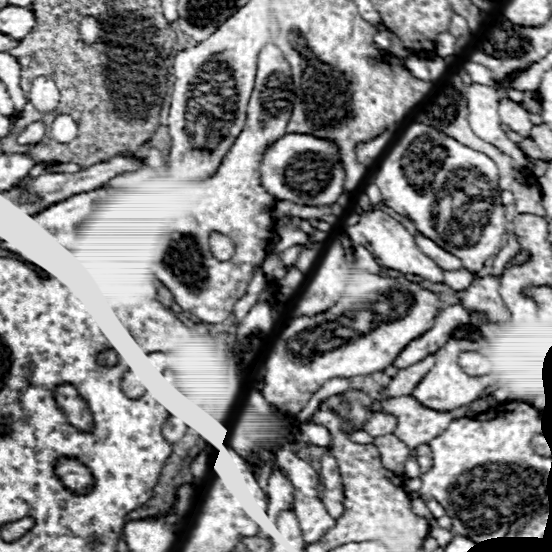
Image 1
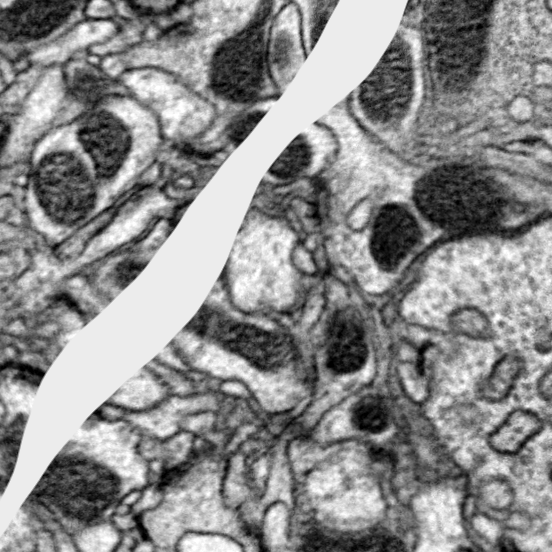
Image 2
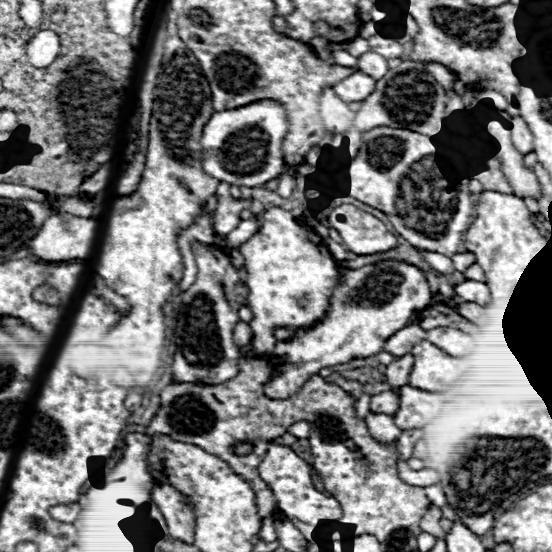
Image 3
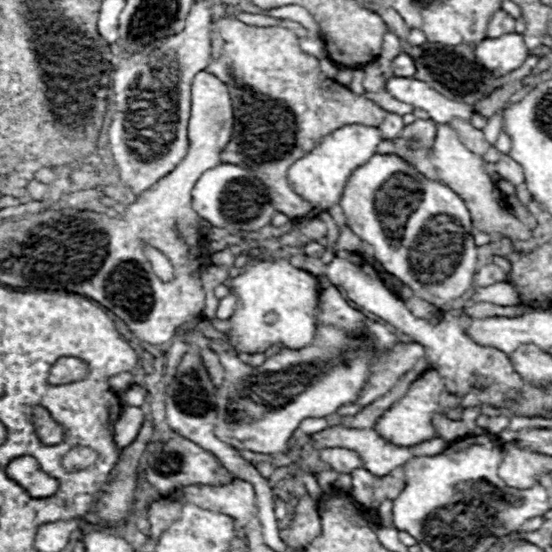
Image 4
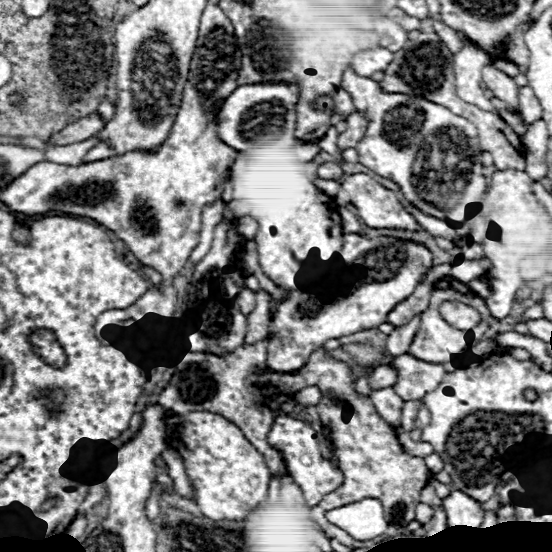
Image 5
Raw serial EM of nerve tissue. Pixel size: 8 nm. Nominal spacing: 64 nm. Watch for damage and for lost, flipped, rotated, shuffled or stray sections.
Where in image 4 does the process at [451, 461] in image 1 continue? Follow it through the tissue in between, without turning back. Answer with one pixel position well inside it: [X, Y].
[450, 524]

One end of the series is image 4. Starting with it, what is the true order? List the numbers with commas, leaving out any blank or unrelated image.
4, 2, 1, 5, 3

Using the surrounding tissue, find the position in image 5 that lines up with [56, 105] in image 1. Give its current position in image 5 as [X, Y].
[5, 76]

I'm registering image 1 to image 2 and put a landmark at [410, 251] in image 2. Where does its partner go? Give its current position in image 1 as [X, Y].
[169, 279]

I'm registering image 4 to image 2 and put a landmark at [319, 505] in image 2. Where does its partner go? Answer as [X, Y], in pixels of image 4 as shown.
[221, 550]

